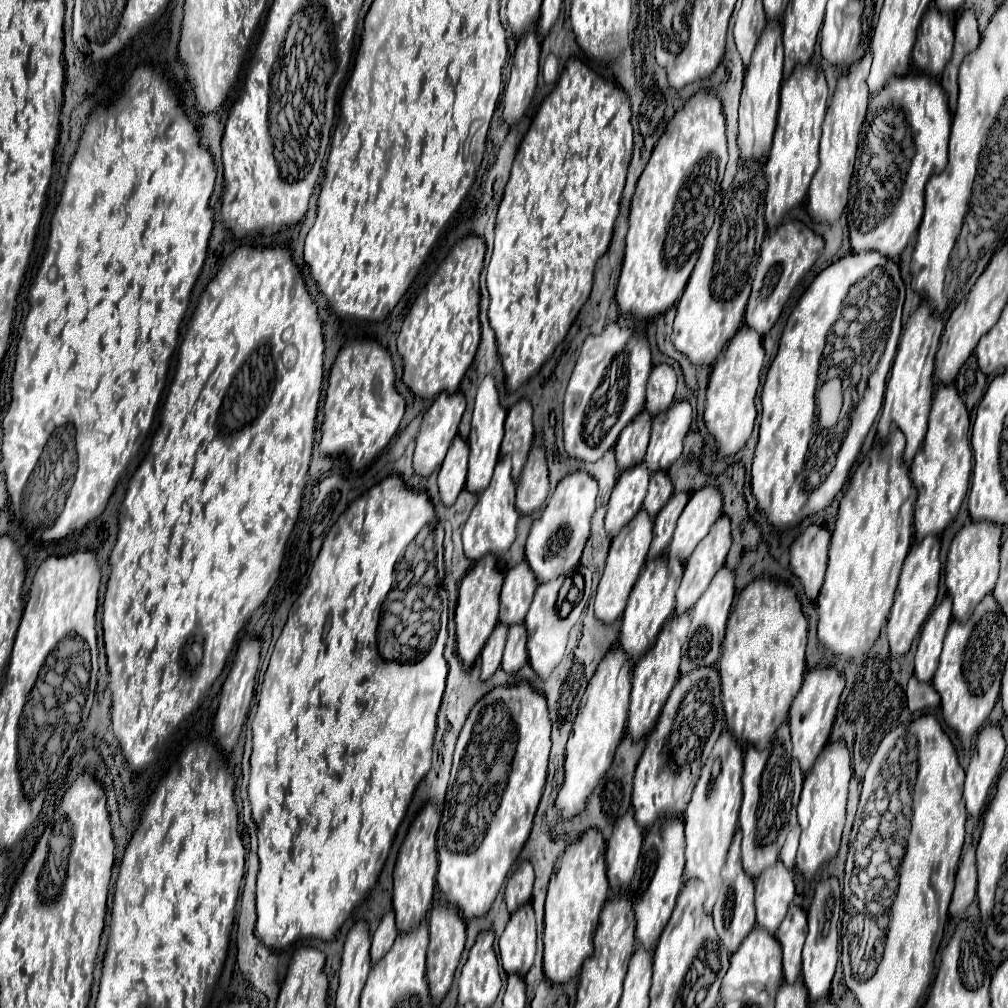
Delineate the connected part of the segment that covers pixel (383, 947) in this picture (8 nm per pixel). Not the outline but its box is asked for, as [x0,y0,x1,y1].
[371,911,397,963]

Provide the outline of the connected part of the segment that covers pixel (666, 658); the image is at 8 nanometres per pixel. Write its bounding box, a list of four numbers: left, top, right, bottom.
[627,613,689,741]

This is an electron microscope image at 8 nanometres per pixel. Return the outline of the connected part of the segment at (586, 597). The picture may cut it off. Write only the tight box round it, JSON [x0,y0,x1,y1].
[525,566,592,679]

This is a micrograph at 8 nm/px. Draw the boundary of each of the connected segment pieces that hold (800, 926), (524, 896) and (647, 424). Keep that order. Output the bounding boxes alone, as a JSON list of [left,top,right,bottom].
[[775,905,807,983],[505,861,533,913],[615,411,651,471]]

